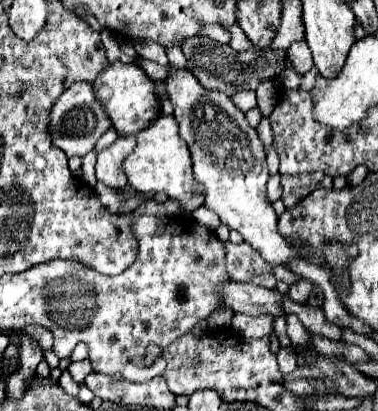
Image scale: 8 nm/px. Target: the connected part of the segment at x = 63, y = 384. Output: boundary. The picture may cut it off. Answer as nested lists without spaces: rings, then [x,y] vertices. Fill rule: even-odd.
[[[63,371],[63,375],[61,375],[61,379],[59,379],[59,387],[67,393],[67,395],[77,395],[77,391],[79,391],[79,383],[75,383],[73,381],[73,377],[69,375],[69,371]]]

